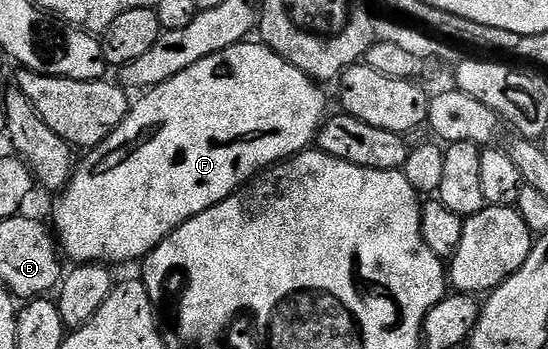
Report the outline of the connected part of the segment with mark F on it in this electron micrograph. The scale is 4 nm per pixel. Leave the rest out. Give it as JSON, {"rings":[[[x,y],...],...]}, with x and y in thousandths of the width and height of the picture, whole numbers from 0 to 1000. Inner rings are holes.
{"rings":[[[449,115],[432,132],[407,138],[407,149],[392,149],[392,160],[378,160],[349,183],[349,195],[327,206],[327,218],[312,218],[312,229],[263,261],[252,278],[257,284],[252,292],[248,284],[237,301],[235,327],[210,367],[210,378],[203,378],[203,390],[195,390],[195,401],[188,401],[179,418],[168,421],[157,438],[162,444],[135,473],[130,516],[117,544],[109,547],[106,567],[111,570],[97,602],[93,648],[117,736],[135,739],[131,748],[141,756],[208,756],[206,751],[243,751],[248,739],[250,748],[263,742],[265,731],[274,728],[305,673],[319,665],[319,653],[341,642],[341,630],[363,619],[363,607],[378,607],[378,596],[414,573],[414,562],[440,542],[456,510],[491,484],[493,476],[518,464],[522,453],[547,441],[551,430],[566,427],[573,415],[586,352],[597,335],[593,269],[586,258],[591,255],[569,223],[546,206],[546,195],[524,183],[516,160],[509,160],[489,132],[469,115]]]}

